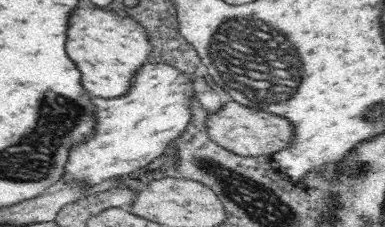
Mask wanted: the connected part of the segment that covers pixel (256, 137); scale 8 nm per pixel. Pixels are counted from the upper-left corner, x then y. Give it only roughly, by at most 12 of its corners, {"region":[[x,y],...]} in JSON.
{"region":[[232,99],[208,114],[214,142],[243,156],[288,149],[287,117]]}

